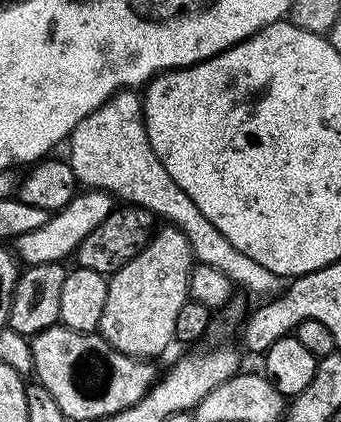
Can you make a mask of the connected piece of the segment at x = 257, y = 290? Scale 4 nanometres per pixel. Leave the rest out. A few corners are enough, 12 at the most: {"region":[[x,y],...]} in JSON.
{"region":[[116,92],[82,117],[66,158],[77,184],[146,209],[193,260],[252,295],[281,276],[234,249],[146,137],[142,99]]}

